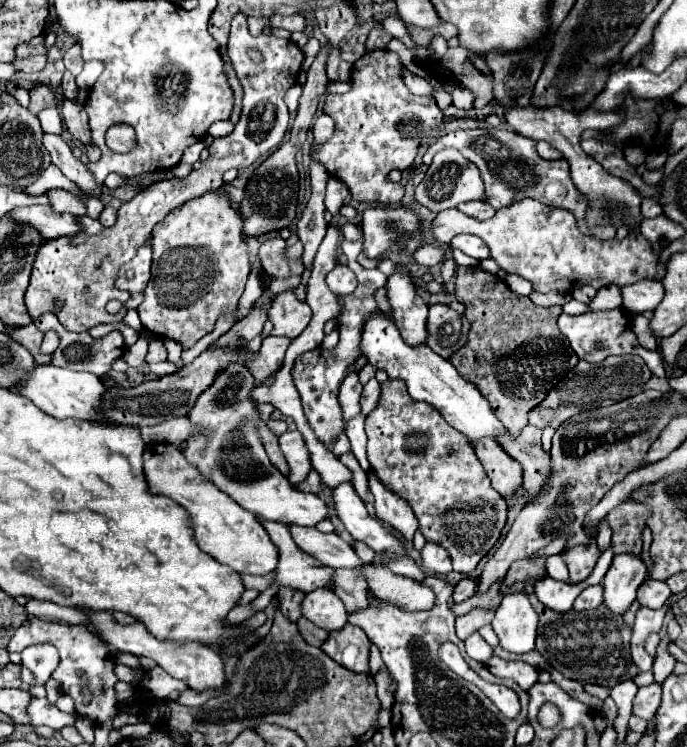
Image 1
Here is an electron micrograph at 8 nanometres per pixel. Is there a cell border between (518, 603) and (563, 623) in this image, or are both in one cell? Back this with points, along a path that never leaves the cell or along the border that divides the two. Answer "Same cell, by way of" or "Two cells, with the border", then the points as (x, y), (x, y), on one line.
Two cells, with the border (529, 593), (530, 601), (532, 602), (533, 608), (535, 610)

